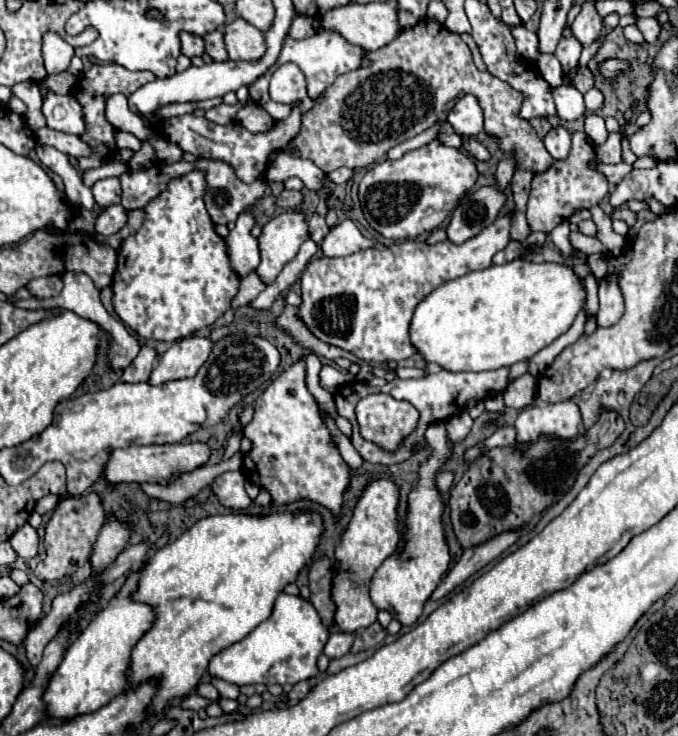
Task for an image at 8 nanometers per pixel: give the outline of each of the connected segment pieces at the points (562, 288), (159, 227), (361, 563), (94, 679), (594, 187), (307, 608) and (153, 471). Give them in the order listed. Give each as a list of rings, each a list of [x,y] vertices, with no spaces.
[[[515,259],[511,263],[505,263],[505,265],[491,265],[487,269],[481,269],[481,271],[471,271],[463,277],[457,277],[457,279],[451,279],[447,283],[443,283],[441,287],[433,289],[417,307],[415,307],[415,313],[413,313],[413,319],[411,319],[411,327],[409,327],[409,337],[411,337],[411,343],[413,347],[417,349],[417,353],[427,361],[427,363],[435,363],[447,371],[489,371],[489,369],[499,369],[499,367],[511,367],[519,361],[527,361],[531,359],[535,353],[539,353],[543,347],[551,345],[559,335],[563,335],[575,321],[579,309],[585,305],[585,289],[581,285],[581,281],[577,279],[577,275],[573,273],[571,267],[563,267],[563,265],[555,265],[555,263],[531,263],[531,261],[525,261],[525,259]]]
[[[189,171],[173,179],[165,191],[149,201],[145,211],[145,223],[141,229],[119,247],[119,263],[113,277],[113,307],[121,321],[131,327],[139,337],[173,343],[193,335],[199,329],[213,325],[229,307],[239,291],[241,277],[233,271],[227,243],[215,231],[213,219],[205,211],[205,171]]]
[[[377,479],[369,483],[363,491],[359,503],[355,505],[353,517],[339,545],[335,547],[337,573],[333,577],[333,603],[335,603],[335,623],[345,633],[355,633],[377,621],[377,607],[369,597],[369,583],[379,565],[395,553],[399,543],[397,529],[397,487],[387,479]]]
[[[131,573],[121,591],[93,617],[87,629],[65,651],[61,665],[51,675],[43,693],[49,719],[69,719],[69,715],[81,715],[81,711],[97,711],[97,707],[105,707],[113,695],[121,695],[121,691],[125,691],[125,669],[129,665],[131,647],[143,637],[155,619],[149,605],[129,599],[137,589],[137,579],[139,573]]]
[[[585,131],[573,133],[571,155],[565,161],[555,161],[547,171],[535,173],[533,177],[533,189],[527,203],[527,221],[533,231],[549,233],[561,221],[569,219],[575,211],[591,209],[593,205],[601,203],[601,199],[609,193],[609,183],[605,175],[601,175],[601,171],[593,167],[597,163],[599,163],[599,157],[587,139],[587,133]]]
[[[279,593],[269,619],[259,623],[243,641],[223,649],[209,661],[211,677],[235,683],[239,687],[249,683],[263,685],[295,685],[319,675],[317,659],[329,639],[329,629],[321,623],[315,607],[299,595]]]
[[[177,443],[177,445],[133,445],[125,449],[113,449],[105,463],[103,475],[111,483],[165,483],[175,473],[193,471],[209,459],[209,447],[203,443]]]

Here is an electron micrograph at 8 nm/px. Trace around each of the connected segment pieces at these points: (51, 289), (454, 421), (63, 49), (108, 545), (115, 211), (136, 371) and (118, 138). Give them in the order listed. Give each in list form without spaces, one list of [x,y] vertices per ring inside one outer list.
[[[41,277],[41,279],[29,281],[27,287],[29,287],[29,291],[31,291],[35,297],[49,299],[49,297],[57,297],[57,295],[61,293],[63,279],[61,279],[61,277]]]
[[[461,411],[461,413],[453,415],[453,417],[447,421],[449,439],[451,439],[453,443],[461,443],[461,441],[467,437],[467,433],[469,433],[471,425],[473,425],[473,419],[469,417],[469,413],[467,413],[467,411]]]
[[[47,31],[43,35],[43,61],[47,77],[53,73],[67,71],[71,57],[73,57],[73,47],[69,47],[69,43],[65,43],[57,33]]]
[[[109,519],[103,525],[91,553],[93,569],[101,571],[103,567],[107,567],[123,551],[123,547],[127,545],[127,539],[129,539],[129,527],[117,523],[115,519]]]
[[[111,205],[107,209],[101,211],[101,215],[95,221],[95,231],[99,235],[115,235],[117,231],[121,231],[121,227],[125,227],[125,219],[127,219],[127,211],[121,205]]]
[[[143,345],[139,355],[133,359],[133,363],[123,371],[121,381],[125,383],[141,383],[149,381],[149,375],[153,371],[153,365],[157,361],[157,351],[151,345]]]
[[[115,131],[115,145],[117,145],[119,149],[133,149],[133,151],[139,151],[141,141],[139,141],[133,133]]]

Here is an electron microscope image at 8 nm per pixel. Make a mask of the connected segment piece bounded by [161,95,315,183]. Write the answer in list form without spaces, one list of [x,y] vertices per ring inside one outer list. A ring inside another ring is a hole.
[[[307,95],[301,97],[301,105],[295,107],[291,111],[291,115],[283,121],[277,121],[273,125],[273,129],[269,133],[249,133],[245,131],[245,127],[241,127],[239,123],[229,123],[229,125],[218,125],[209,122],[205,117],[195,117],[195,115],[187,114],[183,117],[173,117],[169,121],[165,121],[161,125],[161,133],[169,143],[175,143],[179,149],[193,153],[195,157],[209,157],[209,159],[223,159],[229,165],[233,165],[237,177],[245,183],[255,181],[265,167],[269,165],[269,155],[273,151],[281,151],[287,147],[287,143],[293,139],[293,135],[299,133],[299,125],[301,125],[301,115],[305,111],[309,111],[315,105],[313,99],[309,99]],[[195,117],[195,119],[191,119]],[[199,125],[199,127],[197,127]]]

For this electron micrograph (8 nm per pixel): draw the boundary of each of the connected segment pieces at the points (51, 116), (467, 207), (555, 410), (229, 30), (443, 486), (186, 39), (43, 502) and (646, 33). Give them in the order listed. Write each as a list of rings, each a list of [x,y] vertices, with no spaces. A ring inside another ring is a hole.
[[[47,91],[41,113],[47,119],[49,129],[73,135],[85,133],[83,107],[77,103],[75,95],[57,95],[55,91]]]
[[[495,183],[485,185],[477,189],[475,193],[469,193],[467,199],[463,199],[451,217],[451,223],[447,227],[449,241],[463,243],[483,231],[483,223],[493,223],[497,219],[497,213],[503,209],[507,201],[507,195],[503,189],[499,189]]]
[[[563,401],[553,405],[531,405],[521,409],[515,431],[517,443],[533,443],[537,435],[557,435],[559,439],[577,439],[581,433],[581,411],[577,403]]]
[[[235,19],[233,23],[225,25],[225,45],[229,59],[233,61],[255,61],[267,51],[265,35],[245,19]]]
[[[441,472],[437,475],[435,484],[439,492],[448,493],[453,486],[454,474],[452,472]]]
[[[183,33],[181,35],[181,53],[187,55],[187,57],[195,57],[195,55],[203,55],[205,53],[205,43],[201,37],[197,35],[189,35],[189,33]]]
[[[45,495],[43,499],[39,499],[37,501],[37,507],[35,507],[35,511],[39,513],[39,515],[45,515],[45,513],[51,513],[55,507],[57,507],[57,503],[59,503],[59,495]]]
[[[655,17],[639,19],[639,21],[637,21],[637,27],[639,27],[639,31],[643,33],[643,37],[645,37],[645,41],[647,41],[649,45],[657,43],[657,39],[659,39],[659,35],[661,35],[661,23],[659,23]]]

